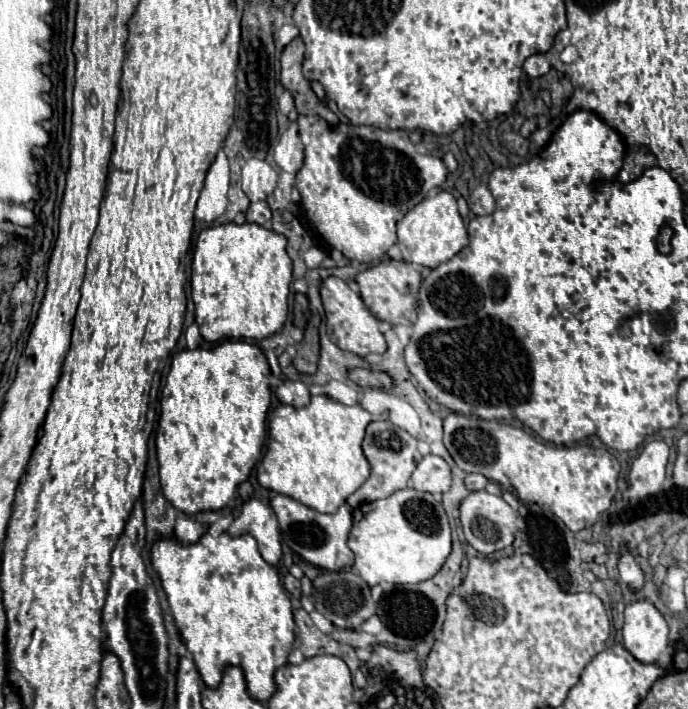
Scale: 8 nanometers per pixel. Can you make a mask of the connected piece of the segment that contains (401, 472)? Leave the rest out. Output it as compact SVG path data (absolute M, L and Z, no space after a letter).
M378 420L378 422L372 422L368 428L366 428L366 438L362 442L362 448L364 448L364 456L368 458L370 466L372 466L372 474L370 478L348 498L348 504L352 508L358 508L360 504L364 502L370 502L370 500L380 500L380 498L386 498L386 496L392 496L396 490L402 490L408 486L408 480L414 472L414 468L418 466L418 460L422 460L422 454L418 452L418 446L416 446L416 438L410 436L406 430L394 426L392 422L388 420Z

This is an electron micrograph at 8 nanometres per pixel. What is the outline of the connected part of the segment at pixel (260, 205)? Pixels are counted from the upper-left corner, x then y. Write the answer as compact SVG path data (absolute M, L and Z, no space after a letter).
M260 200L260 202L252 202L246 210L246 220L248 222L254 222L254 224L262 224L262 226L268 226L272 218L272 210L268 206L266 200Z

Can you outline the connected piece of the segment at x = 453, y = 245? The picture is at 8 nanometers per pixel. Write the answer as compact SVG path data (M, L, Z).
M438 192L434 198L424 198L398 222L398 248L402 258L424 268L436 268L468 246L468 232L458 214L456 198L450 192Z

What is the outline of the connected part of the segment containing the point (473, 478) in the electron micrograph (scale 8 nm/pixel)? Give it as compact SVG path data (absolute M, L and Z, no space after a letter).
M468 474L466 476L466 488L468 490L484 490L488 484L488 478L482 474Z

